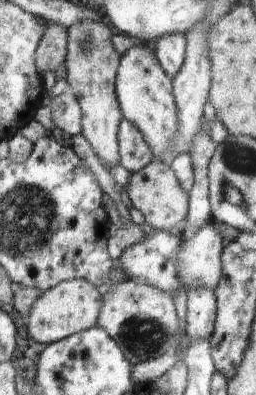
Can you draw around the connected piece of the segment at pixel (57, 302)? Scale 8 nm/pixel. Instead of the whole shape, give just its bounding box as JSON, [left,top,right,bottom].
[27,279,102,345]

